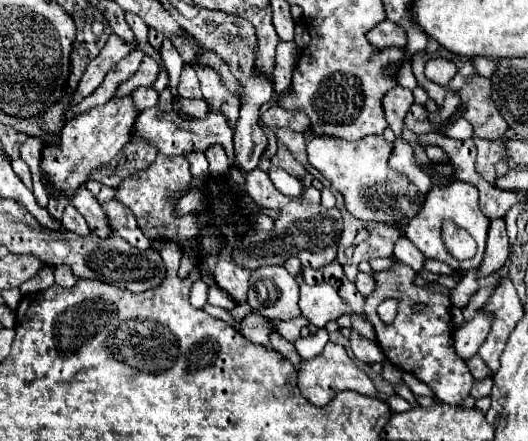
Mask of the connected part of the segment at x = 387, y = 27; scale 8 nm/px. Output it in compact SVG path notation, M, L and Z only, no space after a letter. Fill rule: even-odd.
M384 19L380 21L376 27L372 27L366 33L366 39L376 47L376 49L404 49L406 45L406 37L404 37L404 29L400 29L398 25L394 25L392 21Z

